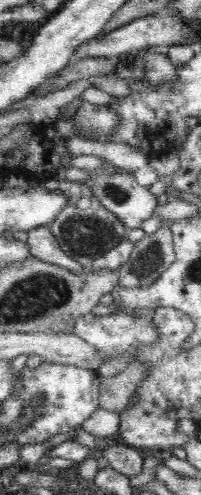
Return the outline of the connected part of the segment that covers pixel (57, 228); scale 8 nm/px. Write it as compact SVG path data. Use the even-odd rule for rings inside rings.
M58 181L60 191L67 195L67 206L51 221L50 229L54 234L62 251L75 260L89 264L110 249L114 249L124 239L124 222L110 210L102 206L102 202L94 194L92 189L80 182Z

